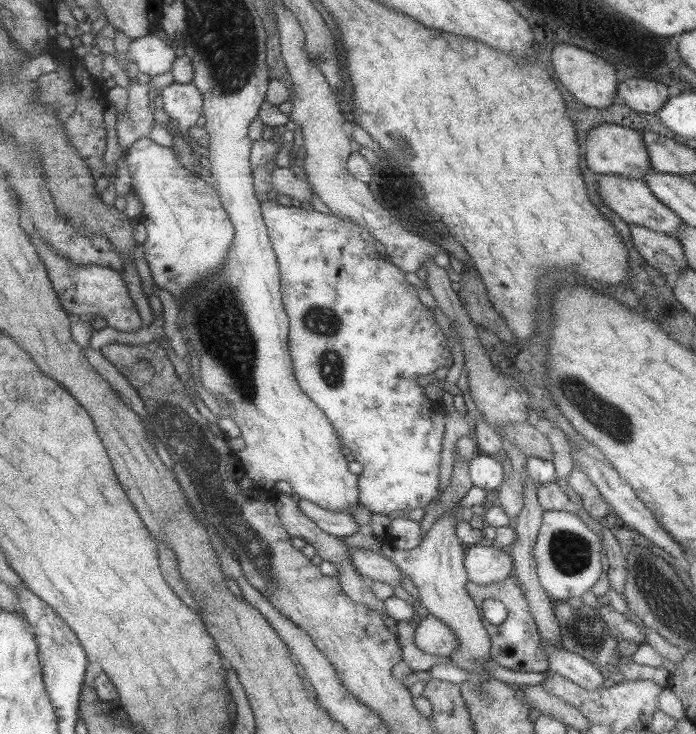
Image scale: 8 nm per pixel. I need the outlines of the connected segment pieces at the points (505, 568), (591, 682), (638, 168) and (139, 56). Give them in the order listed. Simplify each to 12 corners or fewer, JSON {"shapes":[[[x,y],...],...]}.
{"shapes":[[[465,547],[468,581],[487,586],[510,576],[509,550]],[[543,646],[547,668],[585,690],[600,688],[603,669],[579,654]],[[619,124],[584,139],[595,174],[641,179],[653,169],[641,135]],[[153,31],[131,40],[129,60],[149,76],[170,72],[174,40]]]}

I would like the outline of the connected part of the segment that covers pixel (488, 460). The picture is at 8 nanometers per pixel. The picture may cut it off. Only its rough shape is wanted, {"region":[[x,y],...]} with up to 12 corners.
{"region":[[480,453],[468,462],[473,486],[497,489],[503,473],[498,457]]}

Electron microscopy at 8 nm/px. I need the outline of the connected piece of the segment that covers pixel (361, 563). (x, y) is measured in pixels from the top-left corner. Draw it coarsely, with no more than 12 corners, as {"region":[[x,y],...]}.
{"region":[[348,547],[355,570],[368,583],[399,586],[402,572],[370,549]]}

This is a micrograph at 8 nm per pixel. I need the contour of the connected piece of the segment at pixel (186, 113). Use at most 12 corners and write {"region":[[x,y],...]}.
{"region":[[192,82],[160,91],[162,109],[186,136],[202,114]]}

